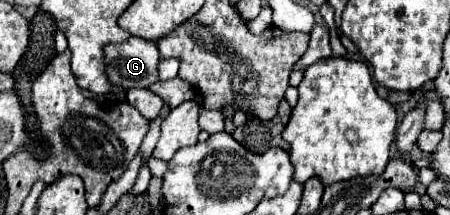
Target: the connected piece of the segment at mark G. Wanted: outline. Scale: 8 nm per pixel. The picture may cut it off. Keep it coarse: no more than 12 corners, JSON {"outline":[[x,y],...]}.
{"outline":[[130,36],[104,46],[112,84],[146,88],[156,78],[154,42]]}

